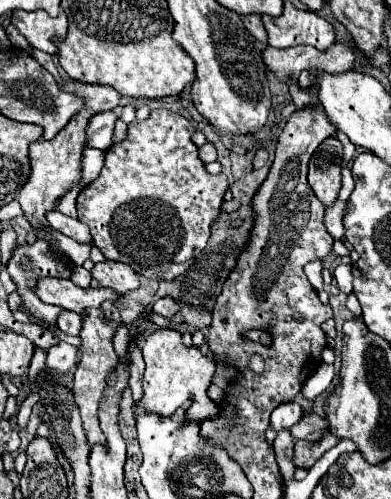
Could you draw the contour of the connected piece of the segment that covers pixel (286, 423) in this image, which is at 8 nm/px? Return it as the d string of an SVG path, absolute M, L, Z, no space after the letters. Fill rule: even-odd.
M295 402L279 404L271 414L271 428L275 432L291 430L291 426L295 426L301 418L303 418L303 410L299 404L295 404Z

